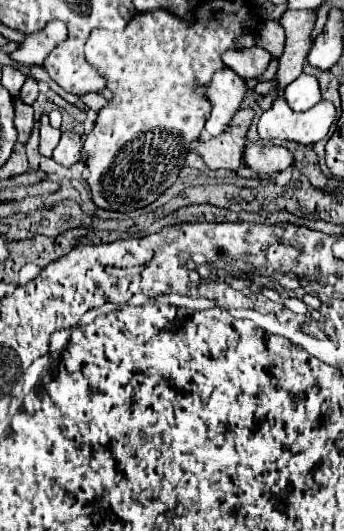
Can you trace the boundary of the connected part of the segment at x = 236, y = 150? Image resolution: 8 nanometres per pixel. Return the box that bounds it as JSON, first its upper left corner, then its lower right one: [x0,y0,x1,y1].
[195,108,255,170]

